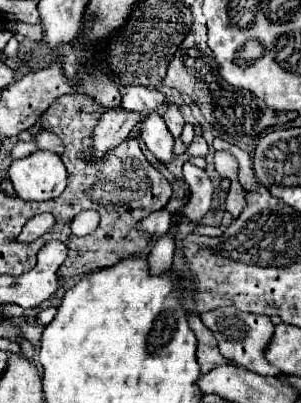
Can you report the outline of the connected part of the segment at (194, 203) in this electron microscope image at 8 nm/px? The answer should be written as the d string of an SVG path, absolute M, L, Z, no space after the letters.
M189 161L184 163L182 170L183 177L191 190L190 198L182 208L182 214L192 222L198 222L211 209L214 187L206 172Z

